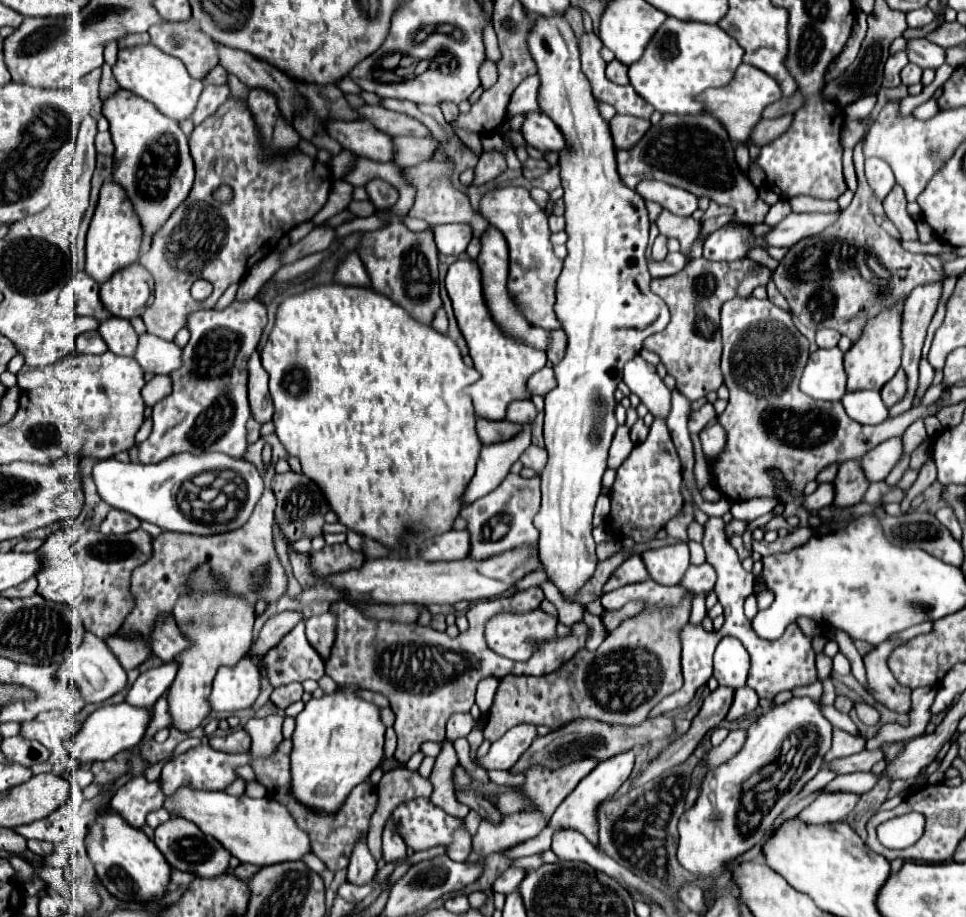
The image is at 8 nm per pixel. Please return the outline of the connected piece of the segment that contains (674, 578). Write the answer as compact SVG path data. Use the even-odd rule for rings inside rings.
M686 543L648 549L640 557L650 577L660 585L678 585L690 565L690 551Z

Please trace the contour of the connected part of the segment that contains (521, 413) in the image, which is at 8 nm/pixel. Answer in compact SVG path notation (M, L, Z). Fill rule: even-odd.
M514 401L508 407L508 417L506 419L512 421L512 423L524 425L524 423L532 423L536 419L536 415L538 415L538 411L536 411L532 401Z

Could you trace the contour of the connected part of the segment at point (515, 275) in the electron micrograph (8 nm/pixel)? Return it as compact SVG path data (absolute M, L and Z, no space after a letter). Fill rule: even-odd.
M500 187L488 191L480 201L480 215L490 221L492 227L504 233L510 247L510 279L508 289L512 291L520 311L526 319L542 329L560 329L560 321L554 313L556 279L562 271L562 259L552 251L550 229L546 213L534 203L530 191L524 187Z

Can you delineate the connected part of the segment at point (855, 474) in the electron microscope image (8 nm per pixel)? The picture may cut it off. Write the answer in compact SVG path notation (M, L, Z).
M848 461L848 463L842 463L838 467L838 475L834 479L834 501L832 505L834 507L852 507L856 503L862 501L866 489L868 489L868 479L864 477L858 461Z

